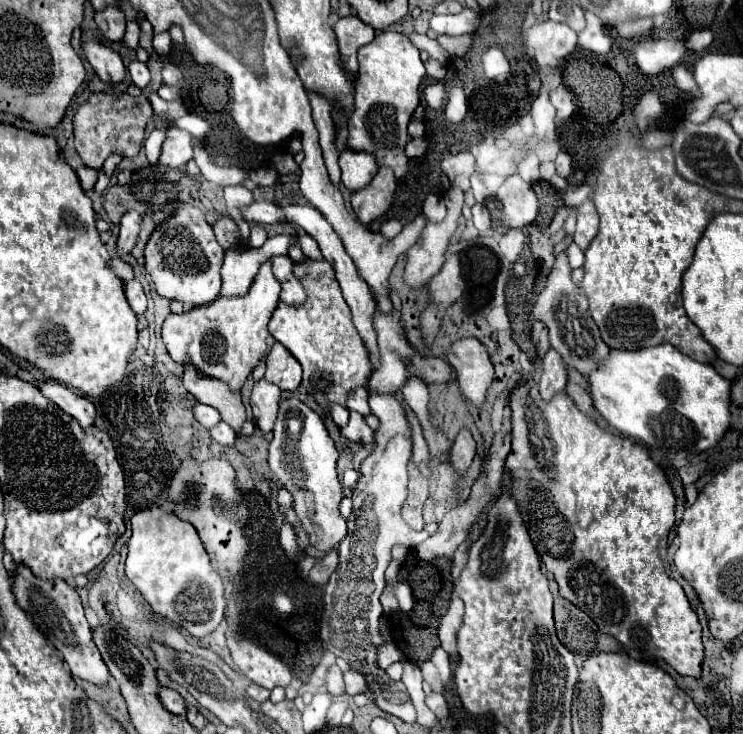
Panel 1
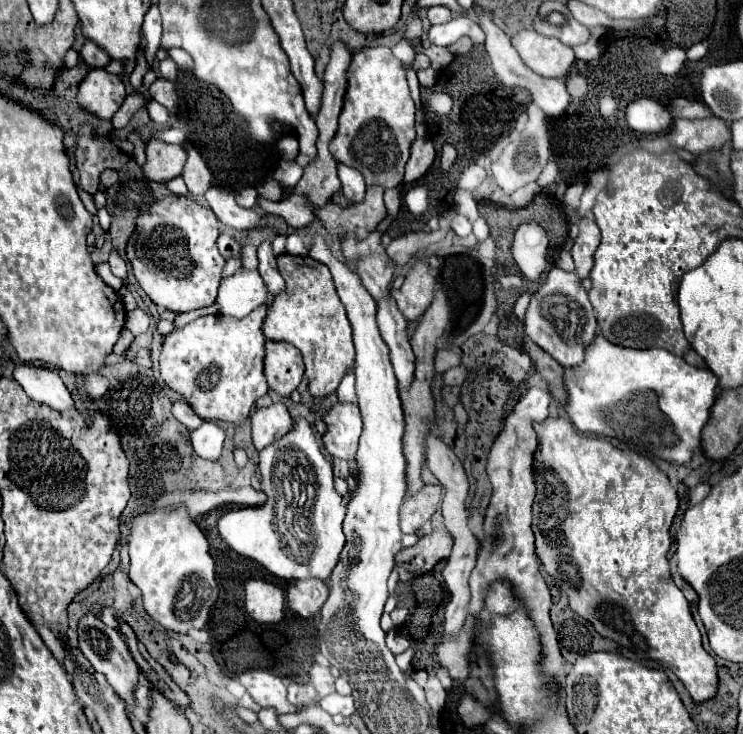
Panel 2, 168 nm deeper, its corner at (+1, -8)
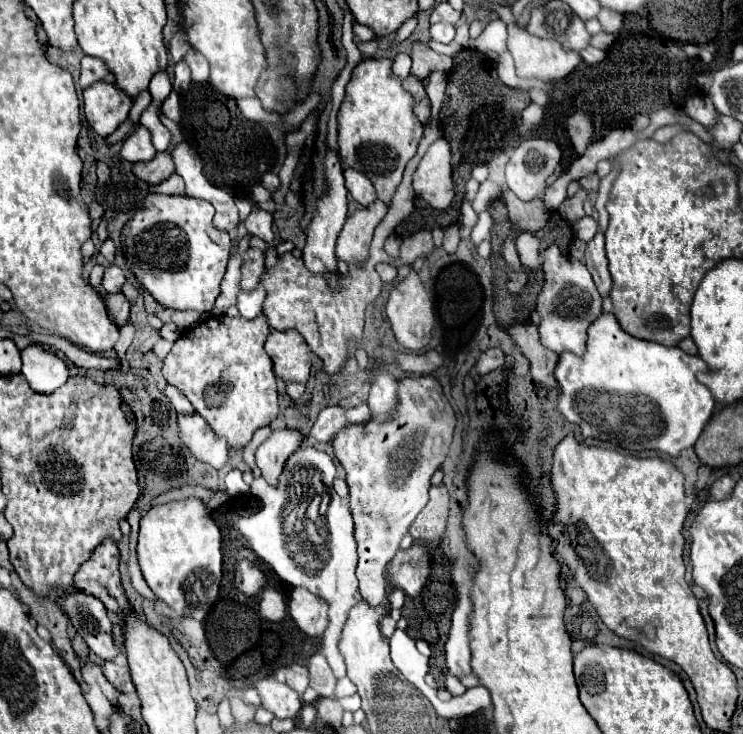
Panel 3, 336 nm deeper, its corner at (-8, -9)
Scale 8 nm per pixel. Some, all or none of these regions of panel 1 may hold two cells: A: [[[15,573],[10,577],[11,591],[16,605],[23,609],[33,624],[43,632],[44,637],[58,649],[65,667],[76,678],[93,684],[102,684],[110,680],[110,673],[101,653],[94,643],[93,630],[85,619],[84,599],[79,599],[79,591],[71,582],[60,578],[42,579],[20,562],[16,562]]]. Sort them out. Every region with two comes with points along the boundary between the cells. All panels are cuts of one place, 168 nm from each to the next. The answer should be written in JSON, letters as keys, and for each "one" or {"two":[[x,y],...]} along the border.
{"A":"one"}

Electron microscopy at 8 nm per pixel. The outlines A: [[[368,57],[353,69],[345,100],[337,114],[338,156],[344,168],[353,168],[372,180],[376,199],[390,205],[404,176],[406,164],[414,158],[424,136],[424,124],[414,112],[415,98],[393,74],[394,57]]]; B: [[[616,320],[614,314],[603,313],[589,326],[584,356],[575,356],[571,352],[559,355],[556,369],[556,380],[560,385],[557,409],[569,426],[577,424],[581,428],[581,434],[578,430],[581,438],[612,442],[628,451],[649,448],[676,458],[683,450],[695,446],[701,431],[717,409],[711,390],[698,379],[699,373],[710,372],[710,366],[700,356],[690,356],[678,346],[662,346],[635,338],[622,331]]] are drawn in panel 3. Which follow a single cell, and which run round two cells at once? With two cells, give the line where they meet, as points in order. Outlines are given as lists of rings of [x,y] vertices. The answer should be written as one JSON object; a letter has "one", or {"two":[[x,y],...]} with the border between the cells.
{"A":"one","B":"one"}

